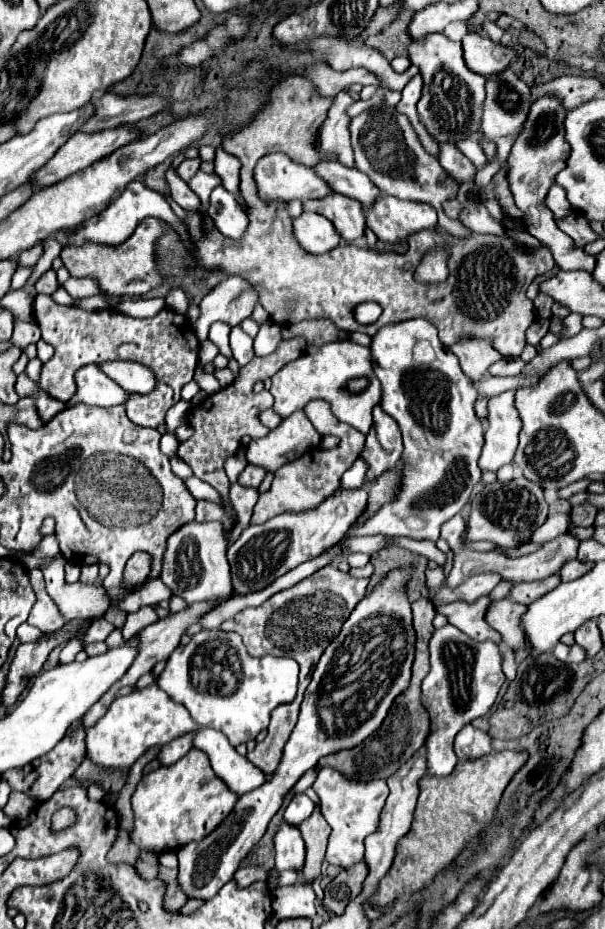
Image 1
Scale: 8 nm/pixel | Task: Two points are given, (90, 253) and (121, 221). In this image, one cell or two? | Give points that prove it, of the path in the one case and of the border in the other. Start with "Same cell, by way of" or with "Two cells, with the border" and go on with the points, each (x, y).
Two cells, with the border (69, 245), (82, 246), (86, 241), (89, 241), (98, 245), (116, 246), (128, 240), (133, 235), (135, 228), (145, 218), (155, 217), (161, 220)

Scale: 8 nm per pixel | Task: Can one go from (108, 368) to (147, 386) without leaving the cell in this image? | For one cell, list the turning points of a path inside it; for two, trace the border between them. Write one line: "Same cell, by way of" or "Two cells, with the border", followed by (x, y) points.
Same cell, by way of (136, 381)

